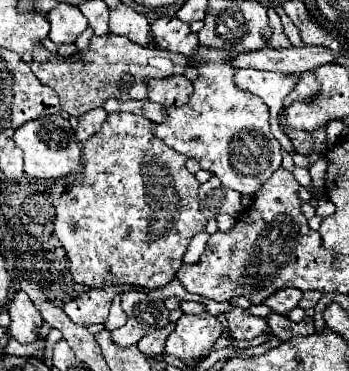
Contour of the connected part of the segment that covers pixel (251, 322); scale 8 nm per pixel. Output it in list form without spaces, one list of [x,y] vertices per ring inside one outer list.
[[[231,308],[229,312],[225,312],[225,316],[227,316],[227,322],[229,322],[231,336],[235,340],[253,340],[253,338],[269,332],[265,318],[251,316],[243,308]]]

